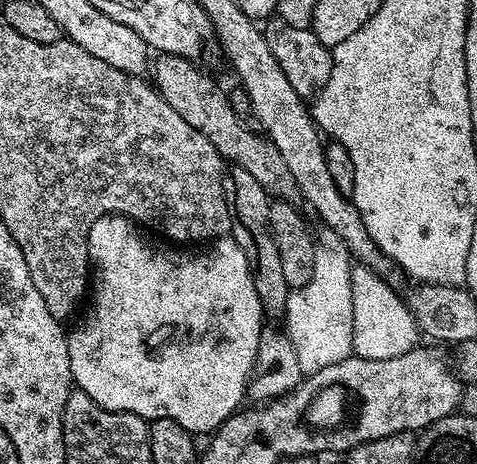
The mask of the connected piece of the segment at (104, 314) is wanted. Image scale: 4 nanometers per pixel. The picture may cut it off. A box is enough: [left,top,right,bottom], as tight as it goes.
[67,214,263,436]

